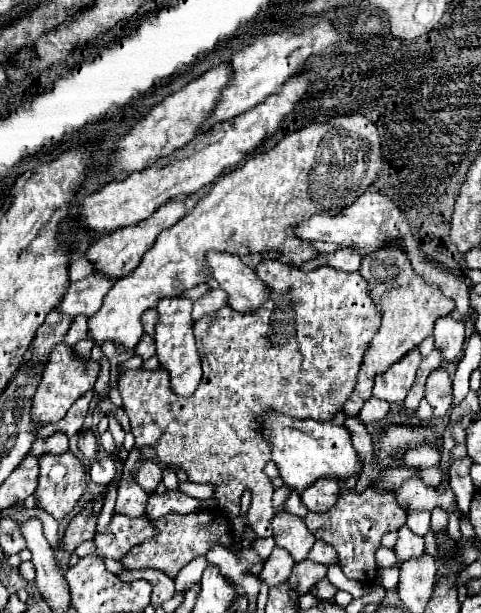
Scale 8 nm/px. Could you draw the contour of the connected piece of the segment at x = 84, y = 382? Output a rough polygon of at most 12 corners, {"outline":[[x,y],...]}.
{"outline":[[65,341],[49,355],[33,421],[57,423],[93,389],[99,363]]}

